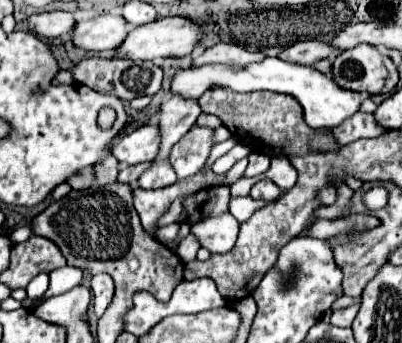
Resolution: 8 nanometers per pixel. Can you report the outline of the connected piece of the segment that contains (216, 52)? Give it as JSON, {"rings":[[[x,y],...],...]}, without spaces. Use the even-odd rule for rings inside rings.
{"rings":[[[217,43],[209,49],[205,49],[199,57],[193,59],[193,67],[209,65],[209,63],[223,63],[223,65],[247,65],[253,61],[263,61],[265,55],[261,53],[249,53],[239,45],[229,45],[229,43]]]}

